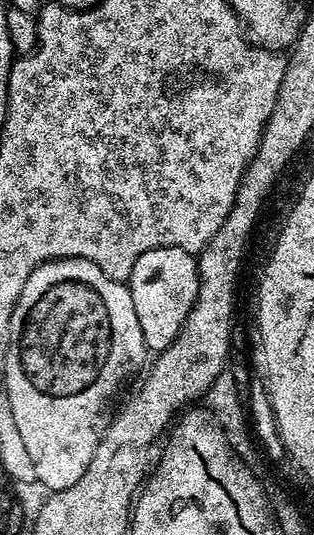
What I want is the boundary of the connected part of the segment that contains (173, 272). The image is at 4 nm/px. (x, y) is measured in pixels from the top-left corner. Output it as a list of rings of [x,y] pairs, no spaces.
[[[158,248],[136,260],[128,279],[147,351],[167,350],[184,328],[198,296],[198,259],[182,248]]]

